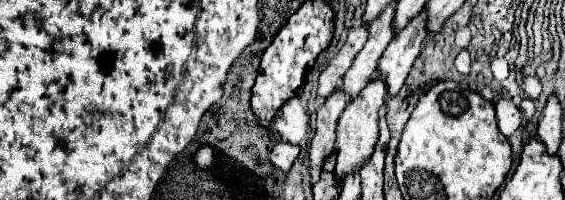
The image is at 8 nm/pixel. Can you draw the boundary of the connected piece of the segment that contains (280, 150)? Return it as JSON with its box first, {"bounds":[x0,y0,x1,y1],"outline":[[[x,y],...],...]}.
{"bounds":[269,142,299,172],"outline":[[[279,142],[273,146],[271,154],[269,154],[269,160],[275,168],[283,170],[283,172],[289,172],[293,160],[299,156],[299,146],[293,146],[293,144],[287,144],[287,142]]]}

